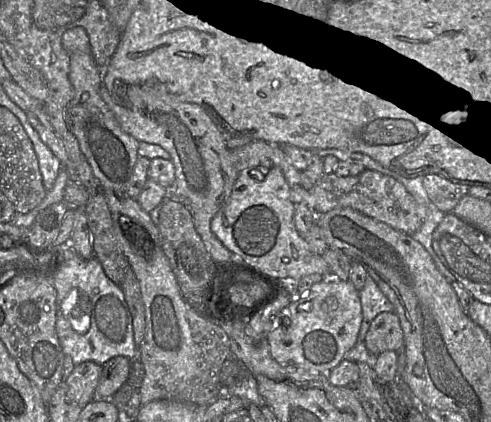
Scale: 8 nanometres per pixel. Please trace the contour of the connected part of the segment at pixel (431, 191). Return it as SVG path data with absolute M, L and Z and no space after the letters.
M438 174L423 176L423 186L431 202L444 213L452 212L459 200L468 194L468 185L453 183Z

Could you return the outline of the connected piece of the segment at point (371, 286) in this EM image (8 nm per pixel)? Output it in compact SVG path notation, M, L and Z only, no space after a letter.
M368 273L364 286L358 292L362 309L362 321L358 333L358 340L363 341L372 320L381 312L394 311L394 306Z

